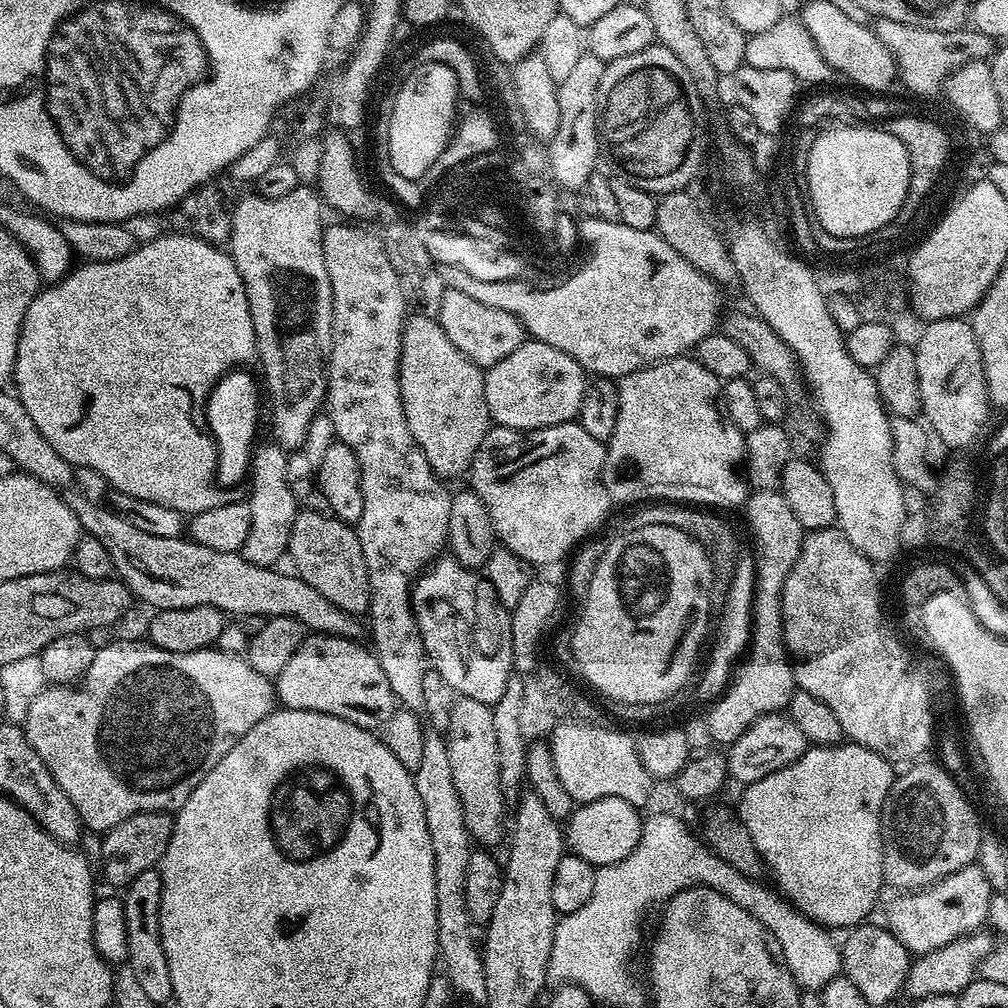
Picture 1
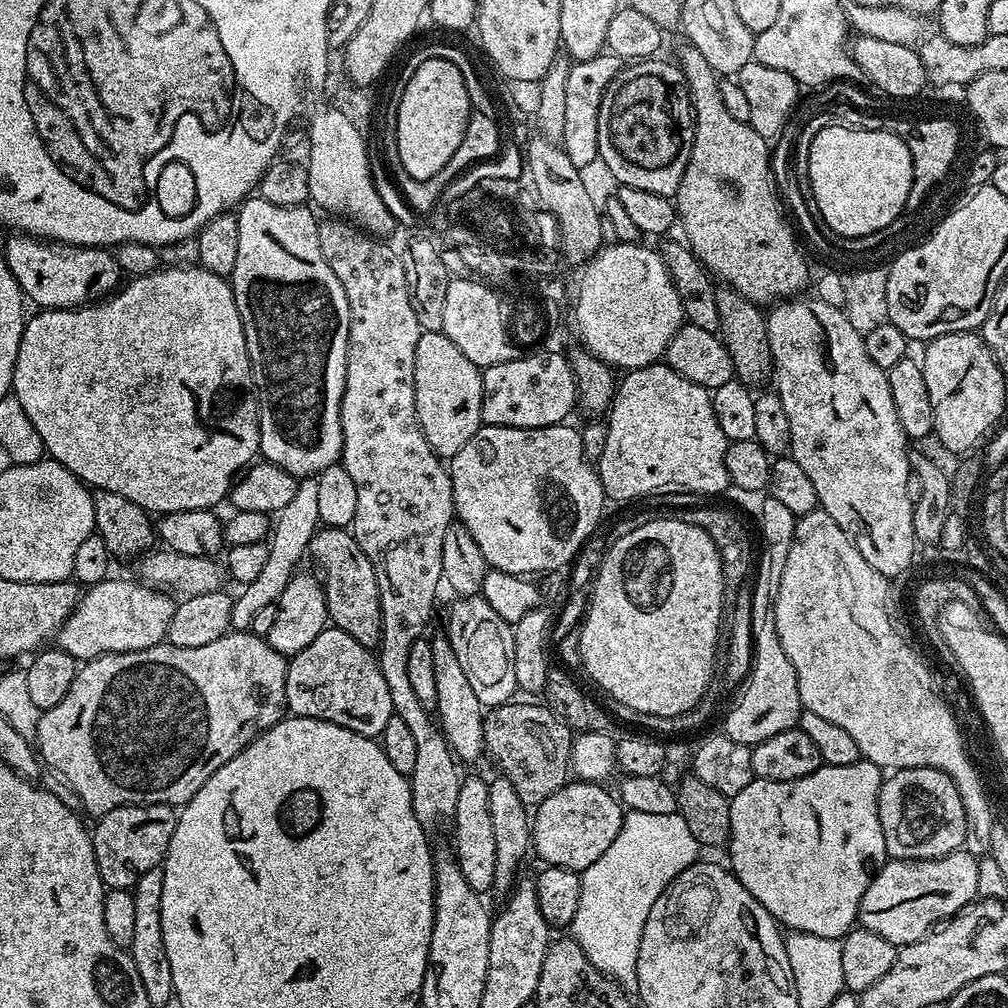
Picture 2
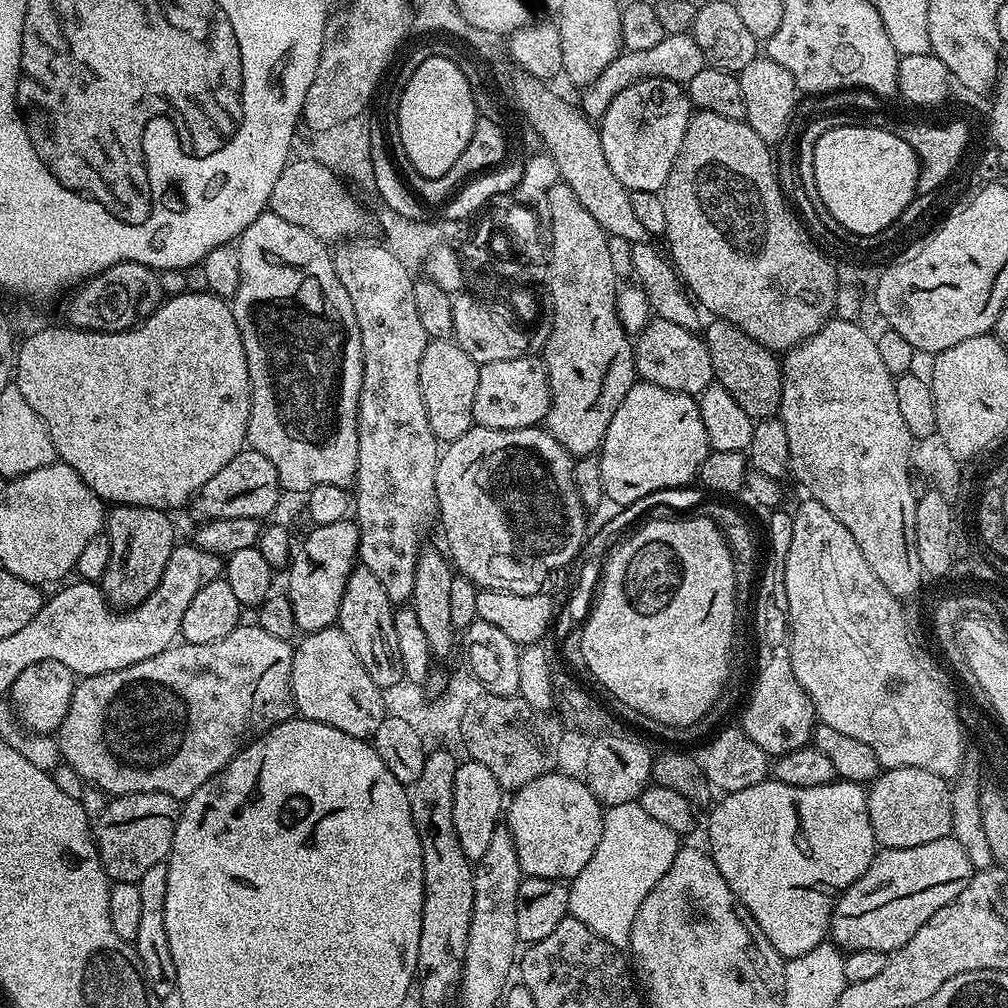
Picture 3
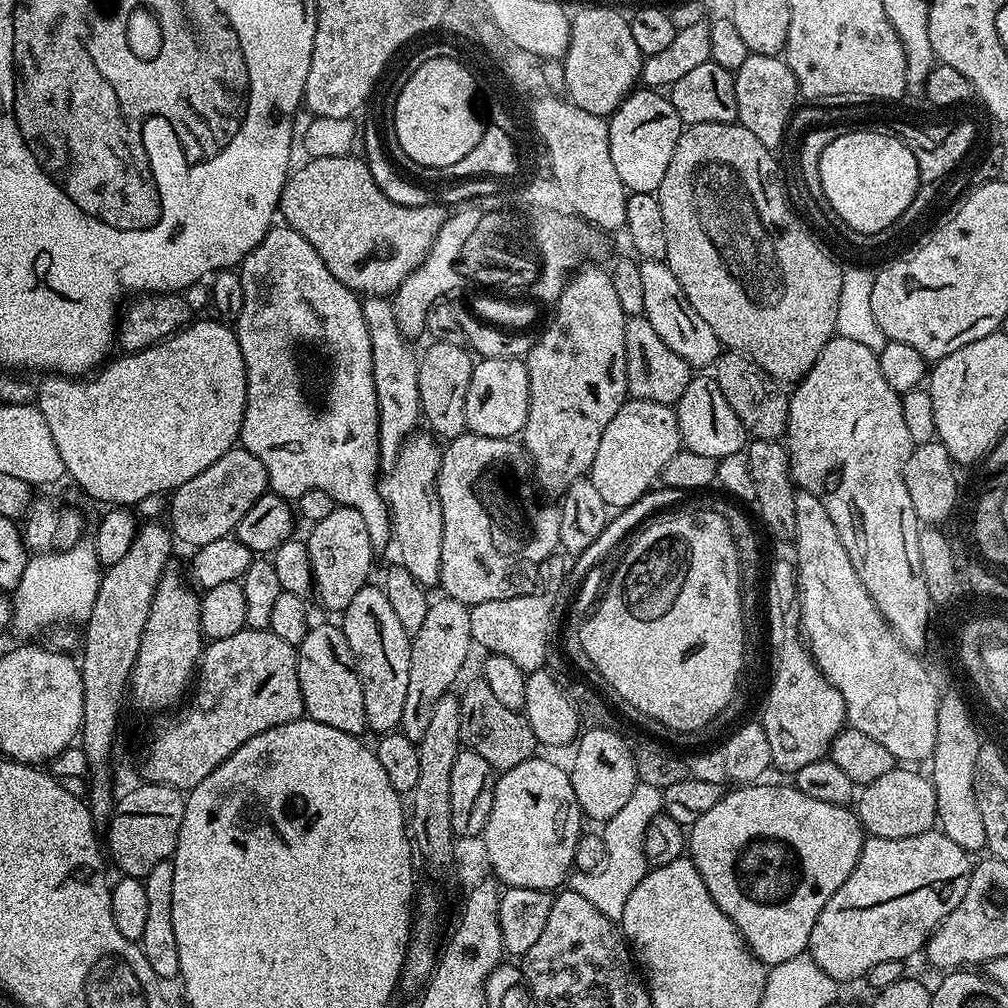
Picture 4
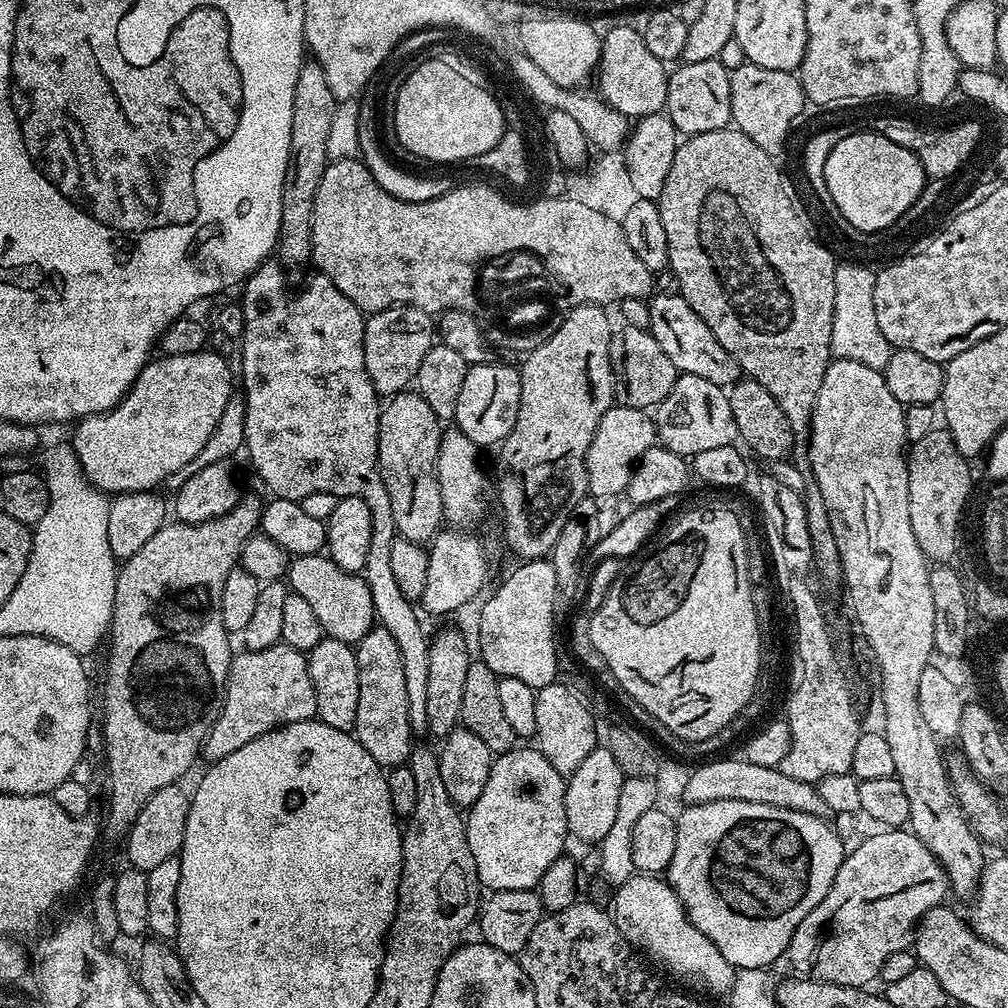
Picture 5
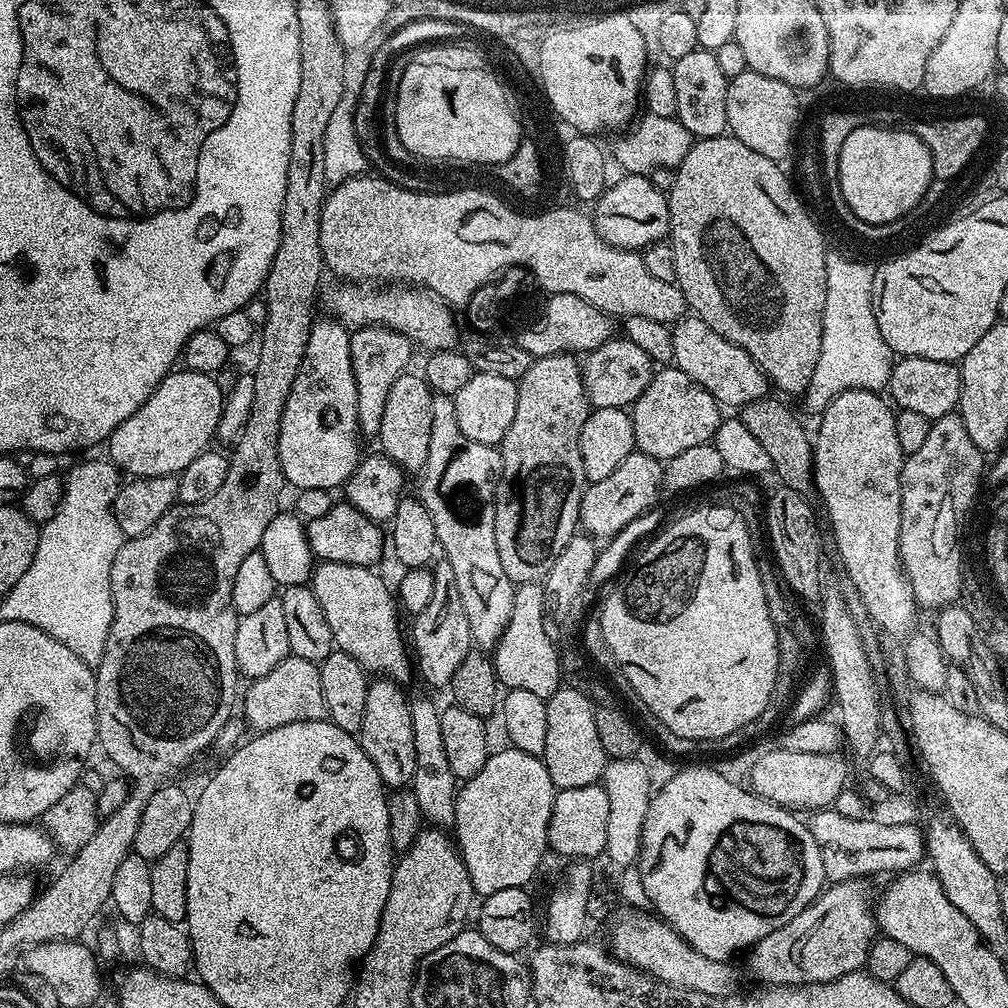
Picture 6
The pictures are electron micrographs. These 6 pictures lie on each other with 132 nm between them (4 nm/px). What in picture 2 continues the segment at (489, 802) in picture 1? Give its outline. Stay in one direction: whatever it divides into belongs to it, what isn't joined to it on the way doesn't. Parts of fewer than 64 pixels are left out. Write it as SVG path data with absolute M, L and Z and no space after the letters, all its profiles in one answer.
M447 635L431 637L432 653L434 654L434 675L438 698L434 709L435 719L440 725L440 731L448 740L457 761L476 760L485 755L484 751L484 717L486 709L481 704L478 694L474 694L462 666L454 654L452 644Z

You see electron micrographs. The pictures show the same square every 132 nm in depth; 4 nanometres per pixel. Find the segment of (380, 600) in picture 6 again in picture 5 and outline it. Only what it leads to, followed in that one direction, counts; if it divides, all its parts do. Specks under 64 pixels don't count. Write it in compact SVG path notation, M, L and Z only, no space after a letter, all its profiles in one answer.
M317 554L295 557L289 563L286 583L295 595L302 597L314 609L327 639L341 640L355 646L374 627L376 611L374 602L370 602L370 586L366 586L363 575L343 572L331 556Z

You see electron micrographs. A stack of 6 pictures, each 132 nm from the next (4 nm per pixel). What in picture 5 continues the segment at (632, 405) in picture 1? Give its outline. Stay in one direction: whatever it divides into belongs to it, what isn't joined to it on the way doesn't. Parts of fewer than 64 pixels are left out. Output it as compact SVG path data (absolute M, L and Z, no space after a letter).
M623 406L608 408L606 414L602 414L602 422L598 422L598 430L594 430L590 450L584 459L589 493L596 498L627 493L633 468L642 454L646 454L646 450L656 443L656 425L645 409Z

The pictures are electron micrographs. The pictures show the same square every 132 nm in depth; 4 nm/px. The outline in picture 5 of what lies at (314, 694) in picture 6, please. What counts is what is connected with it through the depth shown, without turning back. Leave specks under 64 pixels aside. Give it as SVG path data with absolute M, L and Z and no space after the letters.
M283 642L270 646L266 650L237 651L233 655L232 665L228 671L228 685L224 688L220 716L214 722L214 726L208 732L202 745L203 759L208 759L208 762L221 760L226 758L226 754L234 754L234 750L238 750L238 746L246 746L246 742L250 742L270 730L280 728L283 724L310 720L315 716L314 682L310 682L308 657L305 653L294 650Z

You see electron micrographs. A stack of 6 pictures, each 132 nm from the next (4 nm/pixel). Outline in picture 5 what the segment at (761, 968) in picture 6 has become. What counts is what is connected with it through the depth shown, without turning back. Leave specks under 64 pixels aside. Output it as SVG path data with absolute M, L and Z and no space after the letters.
M876 830L873 836L866 837L853 852L851 849L845 855L826 898L798 922L798 930L794 930L794 938L790 938L786 960L792 963L796 971L793 973L800 978L855 988L871 985L871 980L879 977L882 962L886 962L890 954L909 951L920 921L929 910L941 907L949 896L944 867L911 830Z

